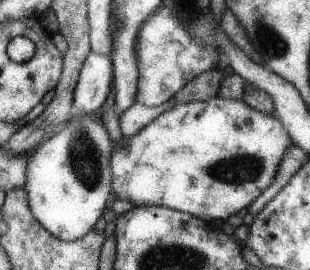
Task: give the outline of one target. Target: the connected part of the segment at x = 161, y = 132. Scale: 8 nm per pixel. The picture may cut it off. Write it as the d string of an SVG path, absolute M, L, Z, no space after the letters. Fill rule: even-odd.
M215 96L208 100L195 100L193 102L178 103L171 109L162 111L154 117L144 128L136 134L125 137L116 143L115 153L110 155L110 170L113 172L112 197L117 200L127 199L134 206L159 206L169 208L178 212L185 212L207 221L218 221L223 223L230 215L236 214L240 209L249 207L250 203L262 194L262 191L273 182L278 171L279 162L282 161L283 154L289 150L292 141L282 127L282 122L273 112L260 112L246 104L242 99L234 100Z

